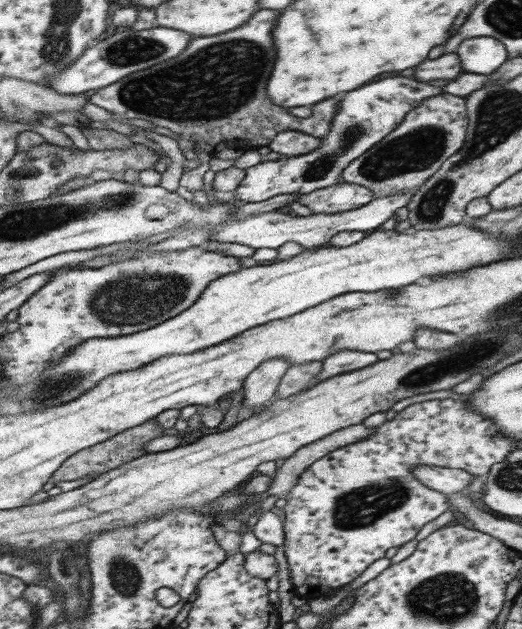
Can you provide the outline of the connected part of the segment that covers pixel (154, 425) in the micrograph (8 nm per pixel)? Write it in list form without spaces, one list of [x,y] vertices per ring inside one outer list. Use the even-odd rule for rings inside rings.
[[[155,419],[148,420],[147,423],[140,424],[139,427],[130,428],[127,431],[120,432],[119,435],[113,436],[112,439],[106,440],[104,443],[97,443],[95,446],[77,452],[76,455],[69,457],[61,468],[52,475],[53,482],[69,482],[69,480],[81,480],[90,474],[99,474],[112,471],[119,468],[122,464],[131,462],[132,460],[147,455],[146,444],[161,438],[167,434],[166,429],[159,426],[159,422]]]

